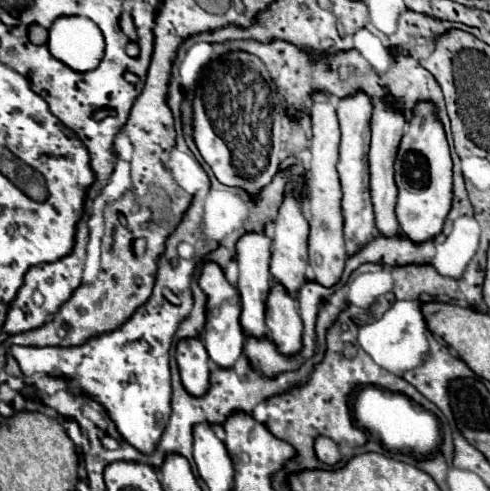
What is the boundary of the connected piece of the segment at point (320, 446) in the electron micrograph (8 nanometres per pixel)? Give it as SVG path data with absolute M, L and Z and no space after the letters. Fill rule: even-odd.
M317 437L317 441L315 441L315 453L317 453L319 461L325 463L325 465L335 465L341 459L337 443L331 441L329 437Z

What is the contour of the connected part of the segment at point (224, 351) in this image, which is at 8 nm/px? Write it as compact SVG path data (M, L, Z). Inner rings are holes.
M205 263L201 277L199 277L199 285L209 297L209 301L207 301L209 311L207 311L207 323L205 323L205 333L203 333L203 345L209 353L209 359L217 367L231 369L235 365L235 361L241 357L243 343L245 343L245 335L239 325L239 315L241 315L239 291L229 285L229 281L225 279L225 273L215 263Z

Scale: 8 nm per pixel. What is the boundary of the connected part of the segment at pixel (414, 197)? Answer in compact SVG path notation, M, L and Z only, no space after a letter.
M421 101L415 105L409 119L409 127L401 139L399 155L395 161L395 183L399 187L397 197L397 219L403 235L413 243L423 243L441 233L443 221L451 209L453 199L453 171L451 155L445 139L443 125L439 123L431 103Z

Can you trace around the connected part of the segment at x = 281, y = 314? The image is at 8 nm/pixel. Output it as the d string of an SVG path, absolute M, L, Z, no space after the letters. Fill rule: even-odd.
M273 285L267 299L265 315L267 315L267 331L277 351L285 357L299 353L303 323L295 299L281 285Z

